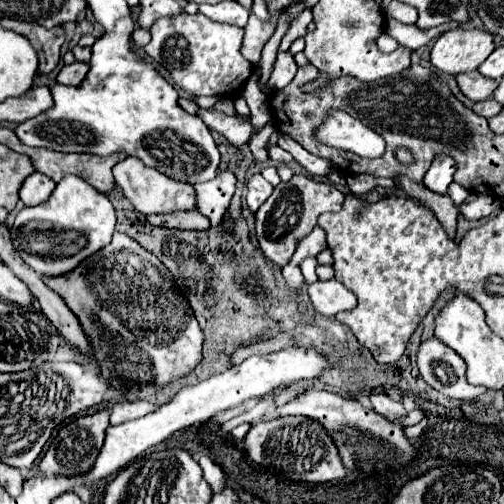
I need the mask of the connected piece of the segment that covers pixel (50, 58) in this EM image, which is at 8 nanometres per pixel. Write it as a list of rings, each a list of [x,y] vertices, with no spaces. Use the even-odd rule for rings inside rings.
[[[7,17],[1,19],[1,25],[5,29],[11,29],[11,31],[25,35],[31,41],[31,45],[35,47],[35,51],[39,55],[39,73],[49,73],[57,67],[59,49],[65,41],[65,31],[61,27],[45,29],[37,23],[25,23],[25,21],[7,19]]]

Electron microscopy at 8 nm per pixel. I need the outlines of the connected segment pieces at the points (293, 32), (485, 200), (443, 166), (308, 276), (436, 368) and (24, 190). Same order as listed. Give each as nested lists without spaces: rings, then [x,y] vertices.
[[[306,7],[302,13],[292,21],[289,29],[281,40],[278,51],[288,51],[296,39],[304,37],[304,32],[306,31],[307,26],[312,21],[312,19],[312,7]]]
[[[471,193],[461,205],[459,211],[465,219],[483,219],[489,217],[499,207],[497,197],[489,197],[487,193]]]
[[[437,155],[433,159],[433,165],[427,169],[423,181],[425,181],[425,185],[431,191],[435,191],[435,193],[447,193],[447,187],[453,181],[453,173],[455,173],[453,157]]]
[[[317,257],[303,259],[303,263],[301,263],[301,273],[303,273],[303,277],[305,277],[305,281],[307,281],[307,283],[313,283],[313,281],[317,281],[315,267],[317,267]]]
[[[437,339],[421,343],[417,365],[425,383],[449,399],[467,401],[485,393],[483,387],[473,387],[467,383],[465,361]]]
[[[31,173],[27,177],[27,181],[21,185],[21,191],[19,191],[19,197],[25,205],[39,205],[39,203],[45,203],[49,199],[49,195],[53,193],[55,189],[55,183],[45,177],[43,173]]]

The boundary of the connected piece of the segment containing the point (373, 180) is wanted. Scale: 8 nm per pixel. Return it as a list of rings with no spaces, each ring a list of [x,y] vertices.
[[[349,175],[347,177],[347,185],[351,189],[351,193],[357,196],[365,195],[369,191],[373,191],[375,187],[393,187],[395,183],[391,179],[379,179],[379,177],[369,177],[369,175]]]

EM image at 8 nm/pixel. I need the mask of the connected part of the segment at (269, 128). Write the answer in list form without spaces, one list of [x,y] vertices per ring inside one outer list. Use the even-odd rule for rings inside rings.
[[[271,121],[271,123],[267,123],[267,125],[263,127],[263,131],[261,131],[259,135],[255,135],[255,137],[249,141],[251,153],[253,153],[253,157],[255,157],[257,161],[265,161],[265,159],[267,159],[265,143],[269,141],[269,135],[271,135],[273,131],[277,131],[277,129],[275,129],[275,125],[273,125],[273,121]]]

